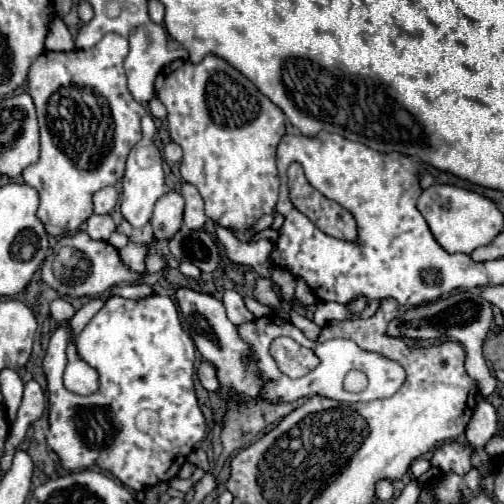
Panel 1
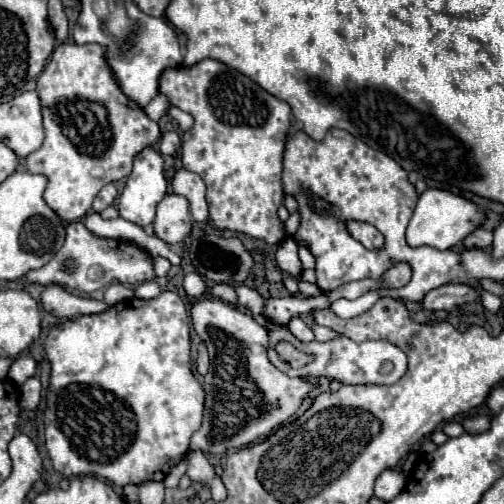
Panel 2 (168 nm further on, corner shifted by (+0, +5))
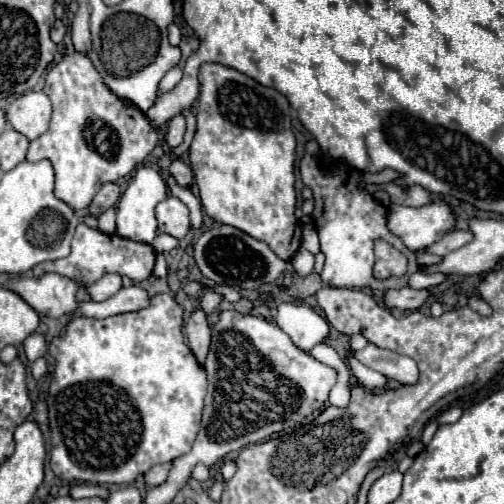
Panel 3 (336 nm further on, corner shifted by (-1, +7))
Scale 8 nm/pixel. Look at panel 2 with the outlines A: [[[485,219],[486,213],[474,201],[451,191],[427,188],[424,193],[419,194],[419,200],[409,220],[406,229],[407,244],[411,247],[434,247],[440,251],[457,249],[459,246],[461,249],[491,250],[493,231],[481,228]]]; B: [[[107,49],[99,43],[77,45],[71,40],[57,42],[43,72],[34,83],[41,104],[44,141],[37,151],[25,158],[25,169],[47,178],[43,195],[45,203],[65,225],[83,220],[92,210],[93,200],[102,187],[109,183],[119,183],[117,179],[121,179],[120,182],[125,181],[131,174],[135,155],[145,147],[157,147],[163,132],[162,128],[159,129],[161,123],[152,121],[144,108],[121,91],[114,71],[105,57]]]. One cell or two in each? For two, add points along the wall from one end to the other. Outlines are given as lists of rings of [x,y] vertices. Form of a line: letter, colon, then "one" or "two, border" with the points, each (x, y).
A: two, border (480, 228), (477, 227), (460, 245)
B: one

